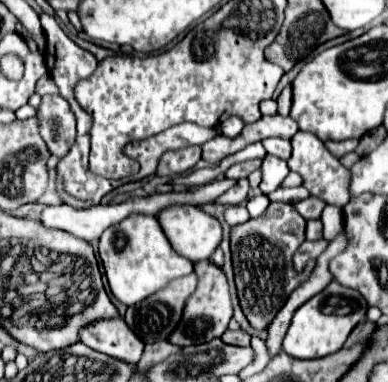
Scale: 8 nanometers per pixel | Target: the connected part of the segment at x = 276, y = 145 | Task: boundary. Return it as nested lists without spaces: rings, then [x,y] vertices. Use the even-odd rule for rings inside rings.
[[[266,138],[266,140],[262,140],[262,146],[272,156],[278,156],[282,160],[290,158],[290,150],[292,150],[290,148],[290,140],[284,140],[284,138]]]

